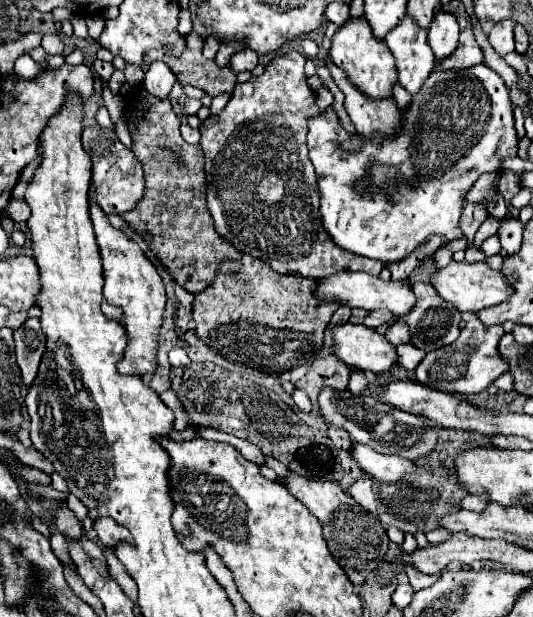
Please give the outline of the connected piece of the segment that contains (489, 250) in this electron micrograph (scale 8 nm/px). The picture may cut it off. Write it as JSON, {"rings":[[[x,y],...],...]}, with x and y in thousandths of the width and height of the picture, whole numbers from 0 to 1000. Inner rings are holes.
{"rings":[[[929,379],[917,384],[914,389],[908,391],[901,402],[906,412],[910,412],[912,418],[934,412],[936,405],[940,405],[934,382]]]}

